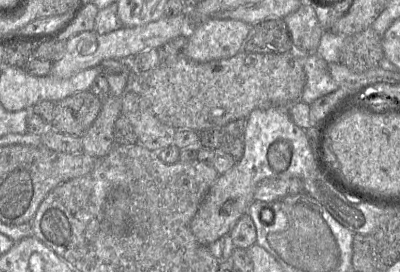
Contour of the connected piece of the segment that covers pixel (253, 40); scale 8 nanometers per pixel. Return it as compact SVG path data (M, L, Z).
M265 19L250 25L243 51L279 54L292 49L293 42L284 19Z

